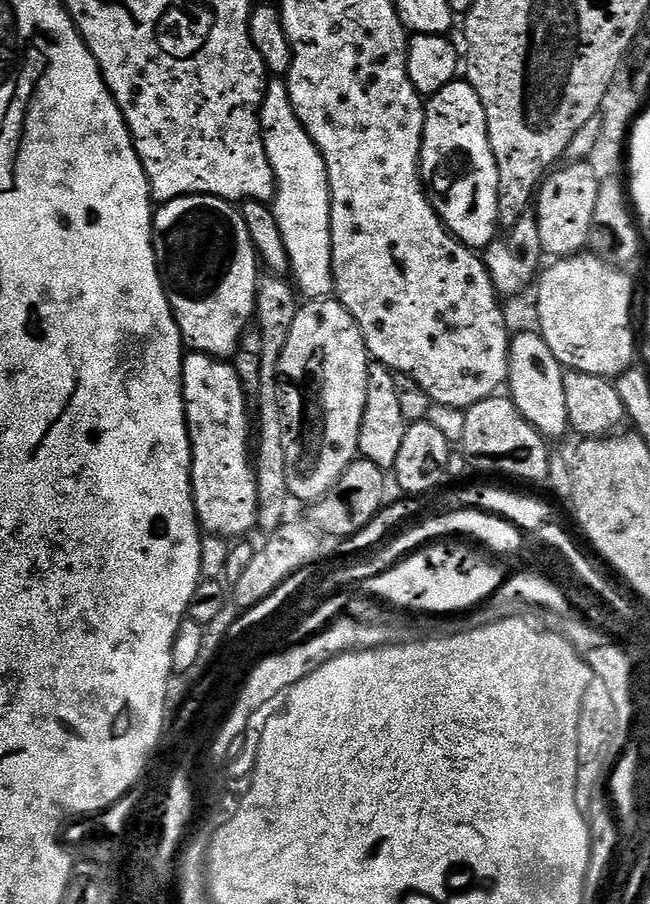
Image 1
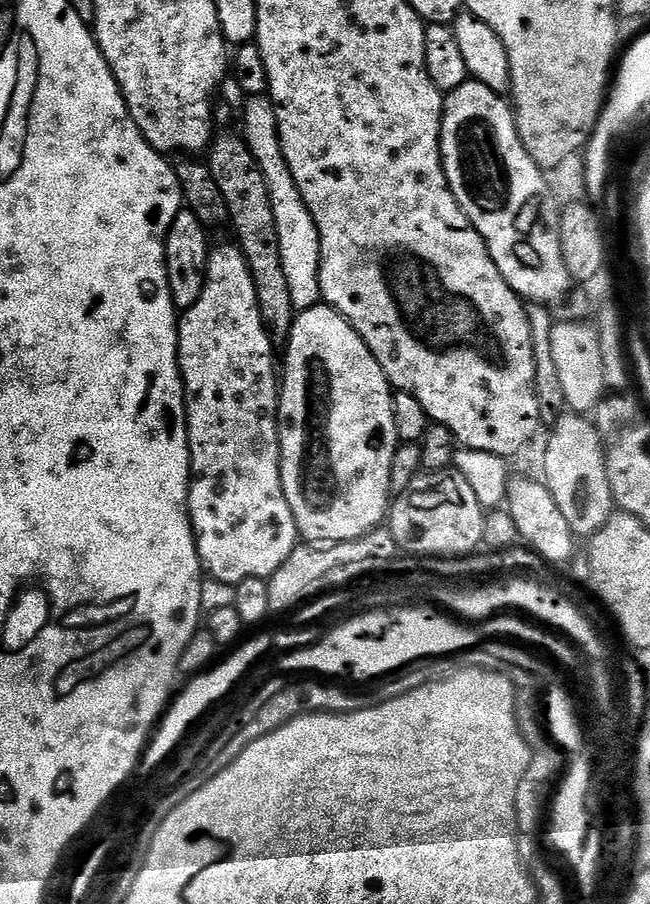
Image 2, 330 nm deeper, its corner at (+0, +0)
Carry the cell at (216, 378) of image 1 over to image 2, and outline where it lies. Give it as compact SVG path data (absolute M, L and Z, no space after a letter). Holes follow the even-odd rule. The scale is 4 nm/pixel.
M235 243L220 244L211 249L208 254L208 269L204 271L202 294L194 306L183 309L178 320L180 337L180 376L184 379L184 402L188 410L188 449L192 455L192 479L188 486L188 513L192 516L192 531L196 534L196 549L200 555L201 569L211 579L227 584L241 584L246 578L262 578L267 580L290 558L290 554L298 547L298 533L290 502L283 490L283 480L280 477L280 446L279 430L277 428L278 399L278 356L272 353L273 337L269 336L268 328L262 322L262 314L258 310L258 294L254 290L254 278L248 269L246 258Z

